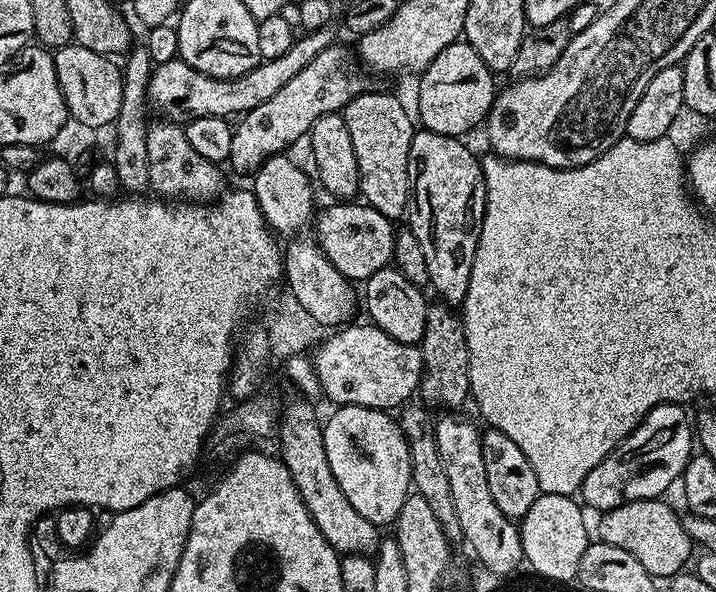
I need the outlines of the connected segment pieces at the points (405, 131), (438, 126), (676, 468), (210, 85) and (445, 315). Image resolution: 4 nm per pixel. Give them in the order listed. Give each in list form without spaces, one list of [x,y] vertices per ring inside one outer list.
[[[365,90],[343,108],[346,130],[350,130],[350,142],[354,142],[354,158],[358,158],[360,191],[363,203],[378,210],[389,220],[399,221],[410,207],[408,183],[408,155],[412,145],[414,125],[406,109],[396,96],[384,92]]]
[[[457,42],[446,46],[430,62],[428,68],[418,76],[420,89],[416,92],[416,108],[420,111],[421,122],[424,123],[421,125],[429,132],[437,132],[457,138],[467,137],[466,134],[471,128],[476,128],[479,124],[481,127],[487,121],[488,112],[492,109],[498,91],[496,80],[497,77],[486,66],[486,62],[482,62],[482,58],[478,58],[478,50],[474,50],[474,46],[470,46],[466,42]]]
[[[660,404],[654,410],[650,410],[650,414],[646,414],[642,423],[616,447],[615,452],[602,458],[602,462],[598,462],[598,466],[594,466],[594,470],[590,470],[590,474],[586,474],[586,478],[578,486],[581,496],[579,499],[589,509],[591,509],[590,507],[597,508],[597,513],[603,514],[626,502],[663,497],[664,491],[675,480],[677,483],[683,477],[684,467],[688,465],[688,461],[694,455],[694,449],[692,449],[692,444],[694,448],[694,424],[684,411],[685,409],[678,404]]]
[[[331,27],[313,32],[304,32],[296,38],[290,48],[284,54],[270,58],[261,59],[254,70],[250,70],[241,76],[235,76],[227,80],[226,78],[214,78],[194,70],[179,58],[157,64],[153,67],[150,75],[147,91],[147,101],[161,112],[163,119],[168,122],[187,122],[194,118],[214,118],[223,116],[225,118],[240,118],[245,113],[254,110],[256,106],[267,102],[271,97],[286,85],[294,75],[301,73],[303,69],[314,58],[321,54],[322,50],[334,44]]]
[[[443,302],[429,303],[426,314],[426,330],[418,345],[424,363],[424,373],[420,379],[419,395],[429,405],[437,404],[440,410],[460,410],[464,403],[469,403],[468,390],[468,347],[464,322],[456,316],[451,307]]]

